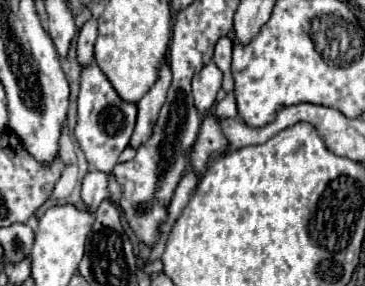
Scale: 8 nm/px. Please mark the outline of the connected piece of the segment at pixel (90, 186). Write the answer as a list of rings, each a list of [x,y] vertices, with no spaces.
[[[91,169],[85,175],[83,189],[81,189],[81,199],[83,199],[83,203],[85,203],[87,209],[97,209],[99,203],[109,197],[107,183],[109,183],[109,175],[101,173],[97,169]]]

